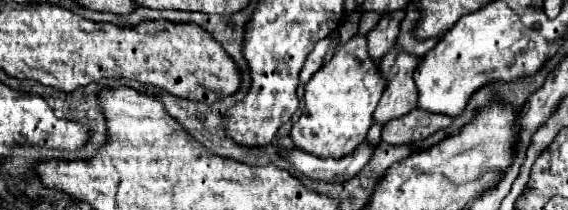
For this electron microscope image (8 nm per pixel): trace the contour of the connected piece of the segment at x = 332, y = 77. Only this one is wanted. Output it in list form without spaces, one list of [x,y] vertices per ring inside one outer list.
[[[353,36],[307,82],[305,108],[291,130],[293,142],[297,144],[297,148],[313,156],[335,160],[347,156],[349,152],[353,152],[353,148],[357,148],[357,144],[365,140],[369,128],[373,126],[373,112],[385,86],[387,80],[381,76],[379,64],[373,64],[367,52],[367,38]]]

